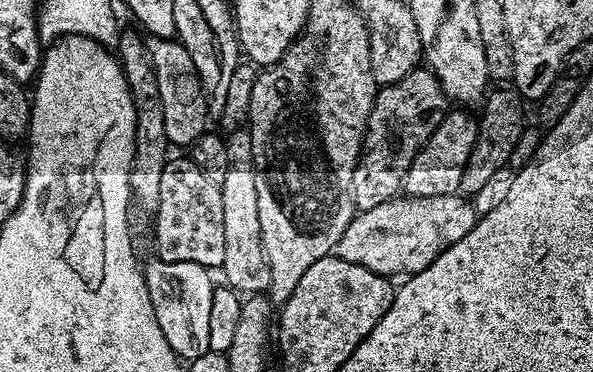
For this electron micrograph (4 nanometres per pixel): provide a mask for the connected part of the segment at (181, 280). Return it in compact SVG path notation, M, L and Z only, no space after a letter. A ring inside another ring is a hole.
M150 257L147 263L145 260L144 274L148 293L152 297L152 309L156 309L156 321L160 321L160 329L168 345L172 345L172 349L179 353L185 353L185 351L201 353L207 350L208 316L212 310L212 293L216 286L215 280L210 280L211 272L192 261L164 261L157 257Z

